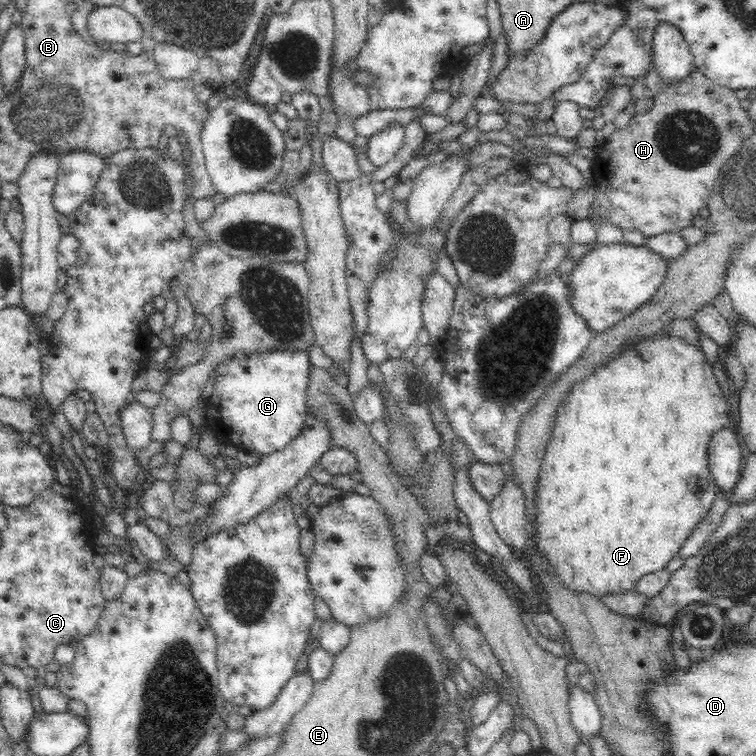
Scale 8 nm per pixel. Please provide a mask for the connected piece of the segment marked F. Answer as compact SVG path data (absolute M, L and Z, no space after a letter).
M664 330L661 334L647 336L646 339L632 342L621 349L613 360L596 367L593 374L586 376L569 390L560 409L556 412L554 428L548 441L544 462L537 486L535 516L535 546L545 554L553 574L562 584L574 592L590 593L598 598L605 595L621 594L632 589L632 584L646 574L662 570L678 554L696 525L710 510L717 493L717 484L709 471L708 448L712 435L723 428L730 427L732 420L731 405L722 392L718 380L714 378L712 365L708 364L701 347L670 335Z

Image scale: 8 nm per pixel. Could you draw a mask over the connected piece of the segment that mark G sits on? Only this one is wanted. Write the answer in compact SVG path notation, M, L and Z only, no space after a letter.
M274 350L260 356L234 356L217 368L214 392L204 403L205 428L210 434L224 436L224 444L230 445L233 452L253 451L263 456L282 452L303 431L307 422L308 409L306 392L309 384L311 364L306 352Z

